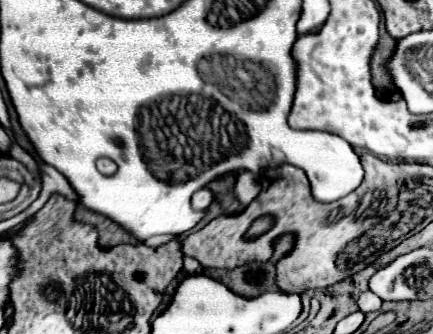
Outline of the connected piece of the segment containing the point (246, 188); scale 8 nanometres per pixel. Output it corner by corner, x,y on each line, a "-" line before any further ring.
242,171
242,173
236,175
236,181
234,181
230,191
236,197
236,201
246,207
260,193
260,185
256,181
256,175
252,175
248,171

